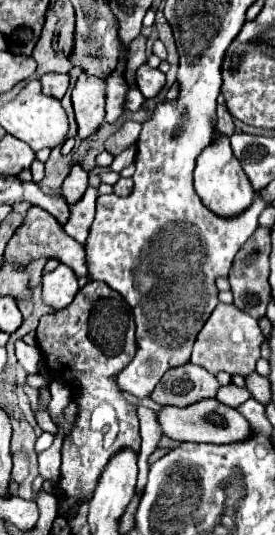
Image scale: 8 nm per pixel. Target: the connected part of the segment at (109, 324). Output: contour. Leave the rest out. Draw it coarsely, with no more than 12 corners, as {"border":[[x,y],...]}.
{"border":[[86,283],[36,329],[48,373],[78,391],[58,513],[90,499],[136,407],[112,377],[136,353],[130,305]]}

